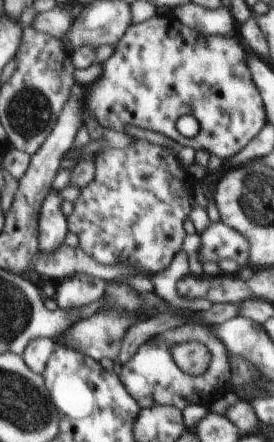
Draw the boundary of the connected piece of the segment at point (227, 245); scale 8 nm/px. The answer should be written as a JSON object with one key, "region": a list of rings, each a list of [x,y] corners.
{"region":[[[220,218],[212,221],[209,228],[203,234],[198,234],[202,238],[202,247],[199,251],[199,261],[203,264],[205,261],[213,261],[218,263],[220,260],[234,260],[239,263],[242,268],[250,266],[248,239],[239,231],[228,227]]]}

